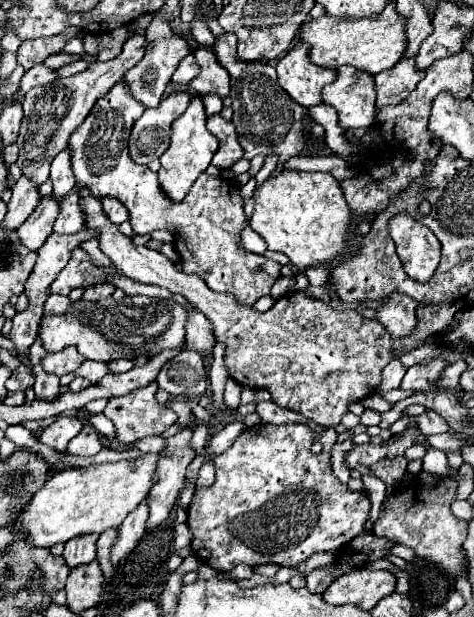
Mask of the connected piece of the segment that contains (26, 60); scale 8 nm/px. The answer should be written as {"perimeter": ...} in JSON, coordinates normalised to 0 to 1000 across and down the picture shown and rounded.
{"perimeter":[[[139,44],[139,50],[131,57],[114,57],[114,60],[84,60],[72,66],[55,66],[38,76],[38,102],[51,109],[51,115],[63,115],[76,102],[89,102],[97,92],[118,89],[135,79],[139,66],[152,60],[173,60],[173,47],[165,44]]]}

